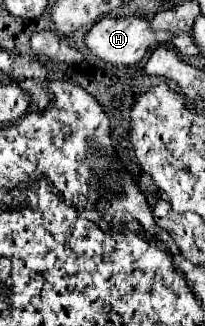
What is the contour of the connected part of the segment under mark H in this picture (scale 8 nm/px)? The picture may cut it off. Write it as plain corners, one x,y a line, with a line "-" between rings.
103,18
97,24
93,24
93,28
85,36
85,44
93,56
105,62
123,64
123,66
137,64
149,48
165,44
165,42
169,42
169,34
151,30
149,20
145,18

